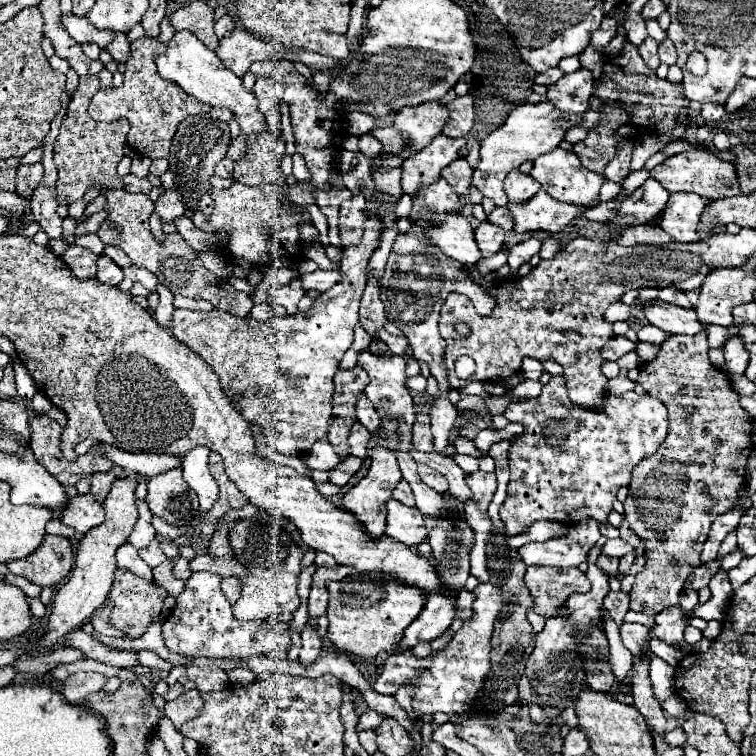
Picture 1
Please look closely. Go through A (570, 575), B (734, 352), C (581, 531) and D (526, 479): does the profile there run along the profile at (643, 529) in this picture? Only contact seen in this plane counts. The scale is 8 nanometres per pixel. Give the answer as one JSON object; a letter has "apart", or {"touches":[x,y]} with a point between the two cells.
{"A":"apart","B":{"touches":[725,374]},"C":"apart","D":{"touches":[648,456]}}

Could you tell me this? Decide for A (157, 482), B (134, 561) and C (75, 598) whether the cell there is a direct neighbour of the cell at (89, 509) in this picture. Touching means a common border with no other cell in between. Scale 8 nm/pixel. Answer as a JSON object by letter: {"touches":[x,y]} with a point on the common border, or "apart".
{"A":"apart","B":"apart","C":{"touches":[99,523]}}

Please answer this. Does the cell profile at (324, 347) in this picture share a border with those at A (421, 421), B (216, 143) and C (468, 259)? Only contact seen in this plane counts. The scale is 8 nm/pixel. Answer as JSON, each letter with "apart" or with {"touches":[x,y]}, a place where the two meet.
{"A":"apart","B":"apart","C":"apart"}

